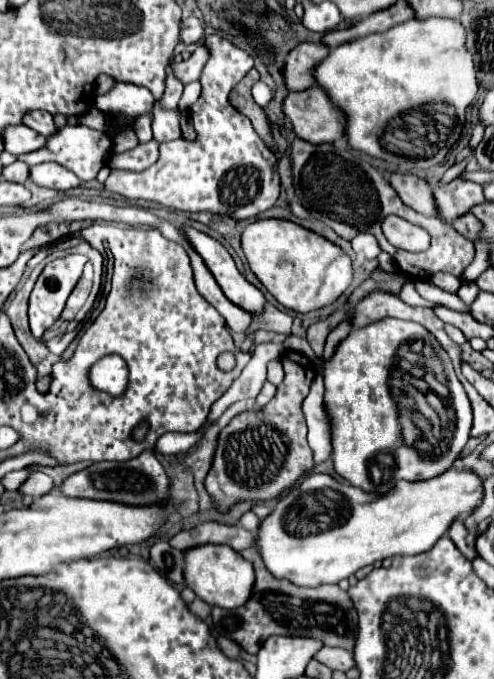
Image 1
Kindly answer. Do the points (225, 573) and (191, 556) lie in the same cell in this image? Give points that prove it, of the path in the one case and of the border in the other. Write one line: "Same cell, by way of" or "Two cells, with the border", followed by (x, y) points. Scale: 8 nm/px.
Same cell, by way of (208, 564)

